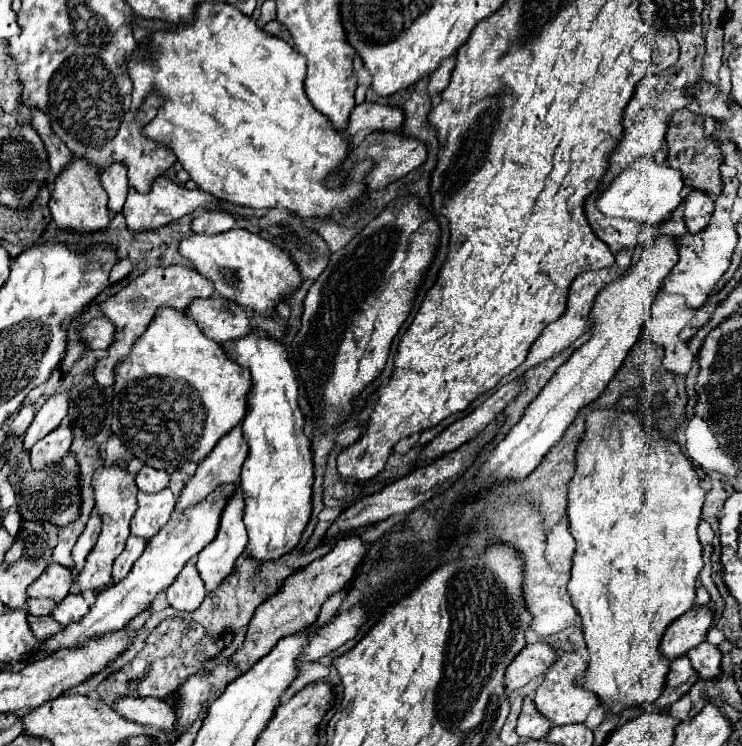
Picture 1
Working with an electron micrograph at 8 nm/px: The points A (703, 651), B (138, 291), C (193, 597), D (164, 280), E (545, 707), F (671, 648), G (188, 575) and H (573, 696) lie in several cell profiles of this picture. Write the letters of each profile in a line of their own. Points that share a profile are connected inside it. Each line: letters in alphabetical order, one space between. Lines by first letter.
A
B D
C G
E H
F

